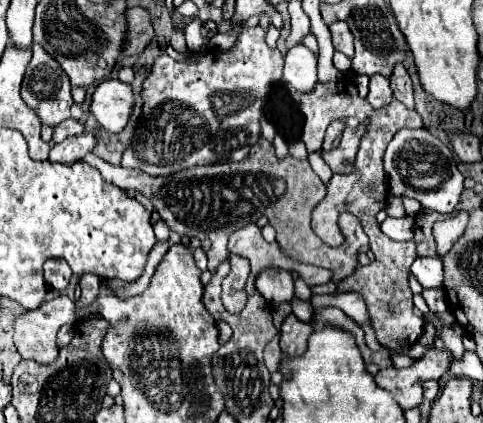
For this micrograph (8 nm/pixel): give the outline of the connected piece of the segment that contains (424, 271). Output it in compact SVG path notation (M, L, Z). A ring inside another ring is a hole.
M418 257L412 265L412 275L424 289L444 289L444 271L436 257Z

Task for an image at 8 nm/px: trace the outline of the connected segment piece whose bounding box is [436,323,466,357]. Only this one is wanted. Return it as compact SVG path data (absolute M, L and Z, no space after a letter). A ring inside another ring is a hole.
M454 323L452 327L444 327L440 331L436 331L436 337L442 339L442 343L456 355L460 357L460 351L464 351L463 337L465 336L466 331L463 327Z

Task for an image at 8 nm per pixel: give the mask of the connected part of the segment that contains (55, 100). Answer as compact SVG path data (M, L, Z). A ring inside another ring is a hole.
M32 45L32 51L34 51L34 55L32 55L32 61L22 79L20 95L22 95L24 103L28 107L32 107L32 111L36 111L42 125L56 127L58 123L62 123L64 119L70 117L70 107L74 105L72 95L70 95L70 79L68 79L68 75L64 75L64 71L56 63L56 59L52 59L40 45Z

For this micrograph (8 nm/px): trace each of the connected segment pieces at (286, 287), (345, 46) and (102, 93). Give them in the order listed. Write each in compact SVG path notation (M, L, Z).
M268 267L256 277L256 291L270 305L280 305L294 297L294 279L292 279L290 271L276 269L272 273L272 267Z
M336 21L336 23L328 25L328 29L332 33L332 45L334 45L334 49L340 51L340 53L344 53L344 55L348 55L348 57L352 57L354 55L354 45L352 45L354 35L352 35L348 23Z
M120 79L102 81L92 95L90 113L110 133L120 133L128 125L132 109L134 109L132 85L122 83Z

